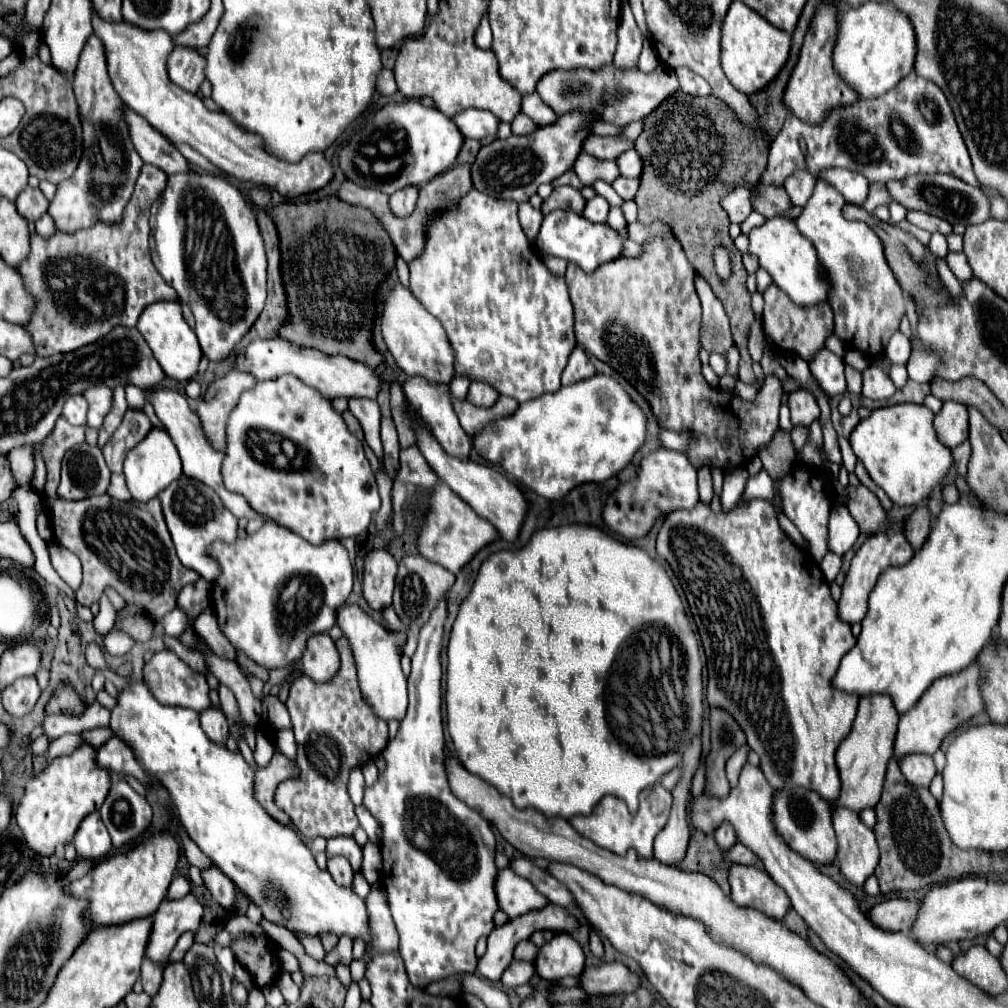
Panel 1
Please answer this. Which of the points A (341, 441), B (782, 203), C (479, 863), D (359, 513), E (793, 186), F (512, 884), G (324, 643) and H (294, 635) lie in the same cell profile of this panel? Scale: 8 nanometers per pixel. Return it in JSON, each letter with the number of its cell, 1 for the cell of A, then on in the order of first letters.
{"A":1,"B":2,"C":3,"D":1,"E":4,"F":5,"G":6,"H":7}

